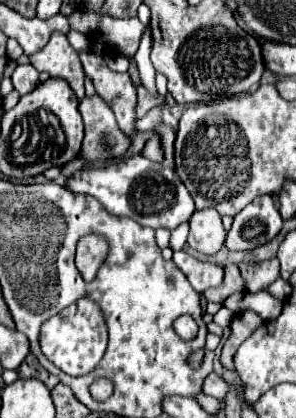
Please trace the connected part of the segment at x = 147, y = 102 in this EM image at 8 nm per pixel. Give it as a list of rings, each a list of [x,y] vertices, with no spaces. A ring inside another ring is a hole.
[[[139,86],[137,88],[137,100],[136,117],[141,119],[152,107],[163,105],[165,98],[158,93],[156,95],[151,94],[143,86]]]

